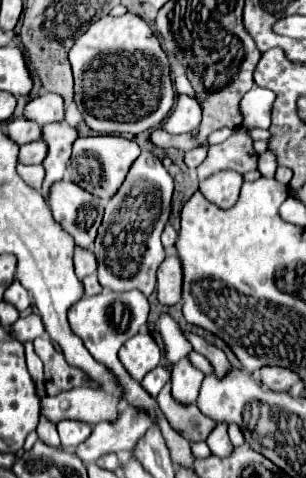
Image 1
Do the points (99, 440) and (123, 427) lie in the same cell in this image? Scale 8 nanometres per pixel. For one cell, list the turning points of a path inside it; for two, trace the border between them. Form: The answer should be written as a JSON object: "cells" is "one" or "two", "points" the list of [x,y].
{"cells":"one","points":[[111,432]]}

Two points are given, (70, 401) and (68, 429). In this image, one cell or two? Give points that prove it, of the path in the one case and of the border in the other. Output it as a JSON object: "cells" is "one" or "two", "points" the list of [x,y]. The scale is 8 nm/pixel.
{"cells":"two","points":[[57,425],[62,420],[77,420],[80,422],[87,422],[88,424],[90,424],[90,426],[93,427]]}

